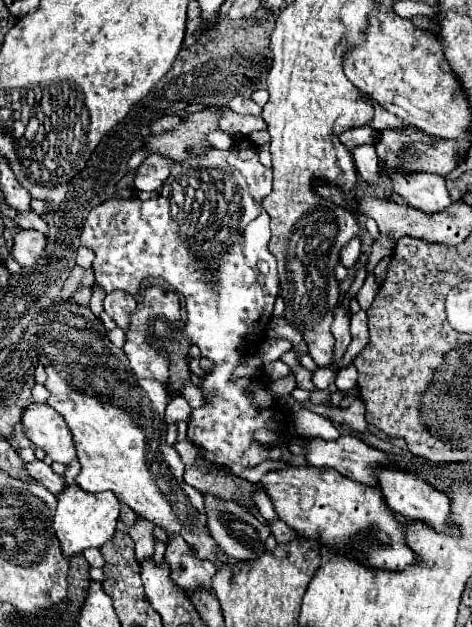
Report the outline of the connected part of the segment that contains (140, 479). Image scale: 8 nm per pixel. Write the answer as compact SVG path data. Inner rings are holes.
M57 297L57 301L53 301L45 309L51 311L51 321L55 321L55 325L27 325L21 339L37 351L39 363L43 363L45 367L45 387L51 393L47 405L51 405L65 419L73 435L77 459L81 463L81 473L75 477L77 485L89 493L99 493L107 489L113 491L117 499L129 505L139 517L145 517L155 525L161 525L167 533L179 533L195 549L197 557L221 565L219 557L223 555L219 553L215 541L207 537L203 495L183 481L183 461L175 447L167 445L165 441L165 387L159 381L137 379L135 373L131 373L131 367L127 365L127 359L123 357L121 349L109 341L101 319L95 317L89 307L75 303L73 297Z

